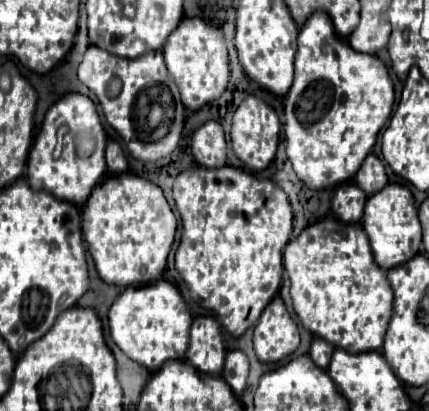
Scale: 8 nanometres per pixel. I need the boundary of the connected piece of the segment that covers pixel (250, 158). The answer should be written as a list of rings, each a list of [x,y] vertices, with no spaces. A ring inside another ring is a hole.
[[[249,95],[237,107],[233,115],[233,127],[231,127],[231,145],[239,161],[251,171],[267,169],[267,165],[275,159],[275,151],[279,145],[279,129],[281,129],[281,123],[279,123],[277,113],[255,95]]]

